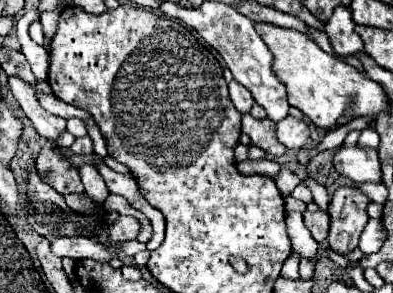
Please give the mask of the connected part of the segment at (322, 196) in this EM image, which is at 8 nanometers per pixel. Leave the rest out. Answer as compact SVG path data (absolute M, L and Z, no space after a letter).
M306 177L302 183L312 191L314 199L316 199L316 205L324 211L324 209L328 207L328 201L330 201L330 199L328 199L328 191L326 191L326 187L320 185L320 183L316 183L316 179L310 179L310 177Z

